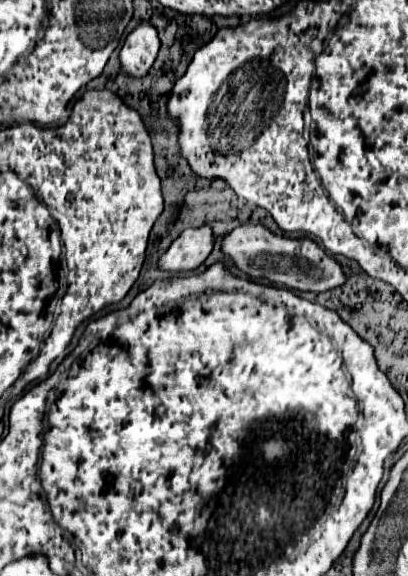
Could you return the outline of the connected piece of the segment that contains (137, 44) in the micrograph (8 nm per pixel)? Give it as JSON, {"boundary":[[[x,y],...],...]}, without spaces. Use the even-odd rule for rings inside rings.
{"boundary":[[[140,24],[132,34],[128,34],[120,50],[120,68],[130,78],[144,78],[152,68],[160,40],[156,28],[150,24]]]}

